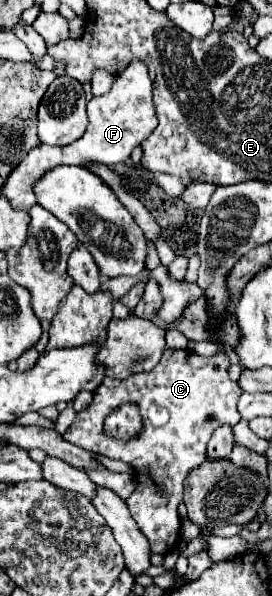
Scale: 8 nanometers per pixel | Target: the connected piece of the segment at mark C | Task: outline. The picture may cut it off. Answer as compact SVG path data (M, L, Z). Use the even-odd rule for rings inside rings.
M165 349L161 361L149 373L131 375L123 381L109 379L109 377L103 379L103 383L93 393L93 401L89 403L89 407L77 413L73 425L63 435L69 443L73 443L81 449L101 453L109 459L117 459L117 461L123 461L123 463L133 467L137 487L125 503L127 503L133 519L137 521L139 529L149 539L151 553L161 553L163 555L163 553L169 553L177 545L177 541L181 537L179 535L181 521L179 521L177 507L183 499L183 481L185 481L185 477L193 469L197 469L201 465L201 461L205 461L205 449L207 449L207 441L209 441L211 433L221 425L231 425L233 427L241 419L241 417L237 417L237 397L241 395L241 391L239 391L239 385L233 383L227 375L229 365L231 365L231 361L223 351L215 353L213 357L201 357L201 355L191 353L187 349ZM123 403L135 403L139 407L139 413L141 413L141 419L143 419L141 431L131 441L121 441L121 439L115 439L115 437L109 437L109 435L103 433L105 417Z

